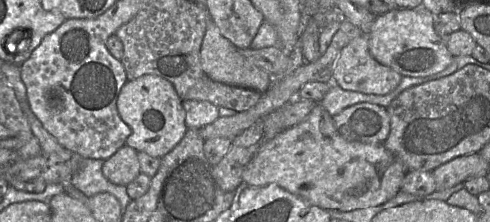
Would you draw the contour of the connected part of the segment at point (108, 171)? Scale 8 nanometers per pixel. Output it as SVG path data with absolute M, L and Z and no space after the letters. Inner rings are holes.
M123 145L112 156L103 160L102 173L110 182L126 186L141 173L137 151Z

